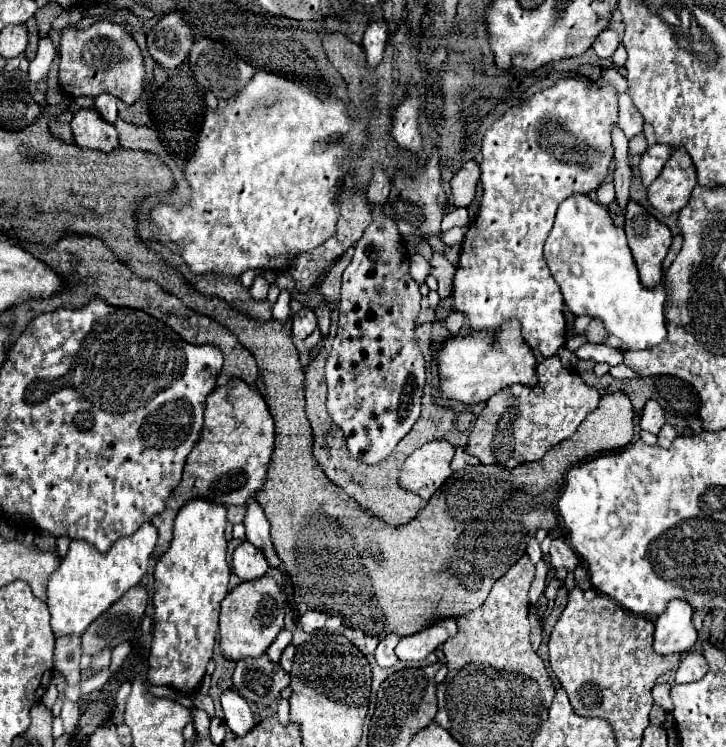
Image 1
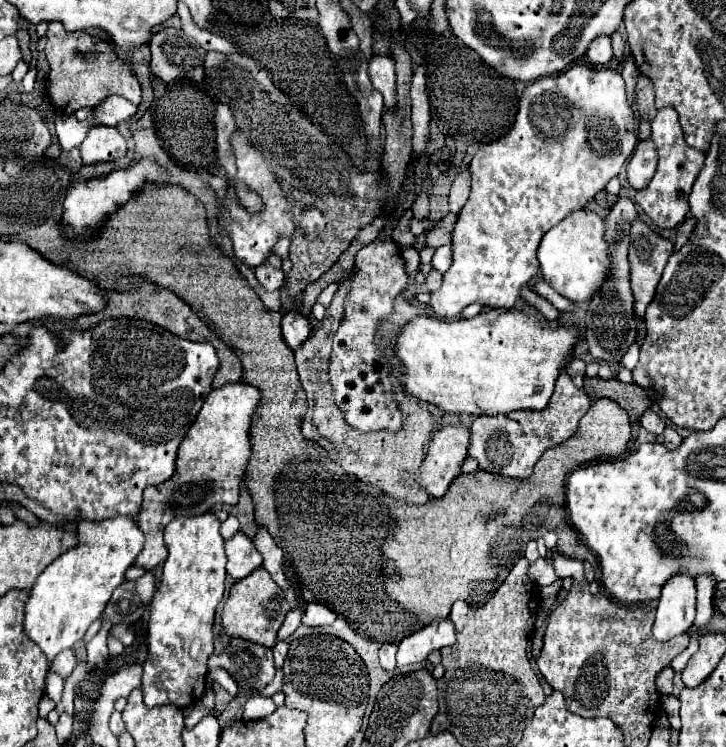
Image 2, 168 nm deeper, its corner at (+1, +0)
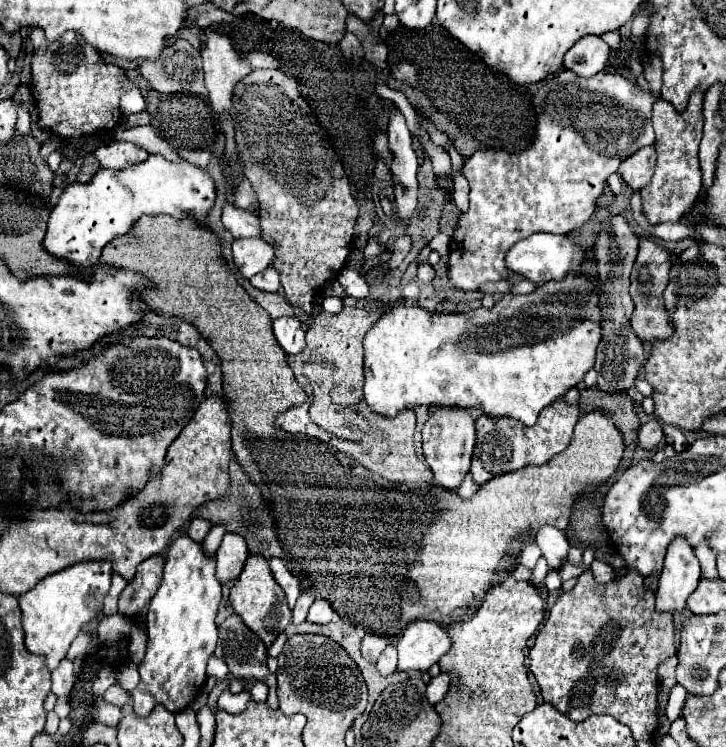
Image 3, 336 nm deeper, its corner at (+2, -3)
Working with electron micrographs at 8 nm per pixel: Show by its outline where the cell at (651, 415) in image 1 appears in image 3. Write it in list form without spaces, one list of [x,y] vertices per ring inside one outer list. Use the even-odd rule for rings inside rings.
[[[656,418],[648,420],[646,424],[642,424],[640,434],[638,434],[638,442],[640,442],[640,446],[642,446],[642,448],[646,448],[646,450],[656,448],[656,446],[660,444],[660,440],[662,440],[662,438],[664,438],[662,424],[660,424]]]

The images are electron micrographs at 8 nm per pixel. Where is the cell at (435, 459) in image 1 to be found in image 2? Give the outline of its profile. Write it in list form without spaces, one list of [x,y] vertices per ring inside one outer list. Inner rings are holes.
[[[443,425],[435,431],[427,455],[423,459],[421,471],[417,477],[407,475],[409,483],[419,483],[427,489],[431,497],[443,497],[455,477],[461,475],[461,465],[467,457],[469,449],[469,427],[457,425]]]

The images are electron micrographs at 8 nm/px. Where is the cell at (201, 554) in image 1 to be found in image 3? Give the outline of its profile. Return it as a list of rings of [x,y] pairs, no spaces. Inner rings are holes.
[[[188,534],[178,536],[168,548],[164,578],[146,614],[148,646],[138,666],[140,682],[132,692],[138,716],[148,716],[156,704],[162,704],[170,712],[180,712],[194,702],[198,690],[204,686],[206,662],[214,654],[218,640],[214,620],[222,598],[214,564],[216,558],[206,554],[202,542],[192,540]]]

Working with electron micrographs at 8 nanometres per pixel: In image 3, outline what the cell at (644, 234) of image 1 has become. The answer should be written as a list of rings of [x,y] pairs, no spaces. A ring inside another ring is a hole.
[[[640,238],[640,248],[638,256],[632,268],[632,284],[630,284],[630,296],[634,300],[634,312],[632,312],[632,328],[638,334],[642,342],[654,342],[654,340],[664,340],[672,334],[672,324],[666,314],[664,302],[662,302],[662,292],[668,284],[668,270],[672,266],[672,254],[670,250],[654,244],[650,238]]]

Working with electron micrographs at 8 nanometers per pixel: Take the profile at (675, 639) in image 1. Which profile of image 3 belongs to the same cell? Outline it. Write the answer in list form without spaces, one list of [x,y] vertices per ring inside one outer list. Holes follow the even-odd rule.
[[[674,540],[668,546],[664,570],[656,590],[656,610],[660,614],[680,614],[688,596],[700,582],[700,564],[686,540]]]

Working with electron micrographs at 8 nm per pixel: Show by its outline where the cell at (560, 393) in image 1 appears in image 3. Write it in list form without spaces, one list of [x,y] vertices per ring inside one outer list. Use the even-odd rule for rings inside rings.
[[[562,398],[552,406],[544,408],[538,416],[538,422],[532,428],[526,428],[522,422],[514,418],[492,418],[482,414],[476,420],[476,448],[472,456],[470,474],[478,484],[484,484],[494,476],[506,472],[514,472],[526,466],[546,464],[554,454],[562,452],[570,444],[578,418],[580,418],[580,408],[566,404]]]

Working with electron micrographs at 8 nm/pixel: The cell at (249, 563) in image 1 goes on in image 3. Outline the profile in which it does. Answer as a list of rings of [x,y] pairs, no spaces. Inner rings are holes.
[[[226,532],[224,540],[216,552],[216,576],[220,582],[228,582],[240,576],[248,560],[248,544],[240,534]]]

